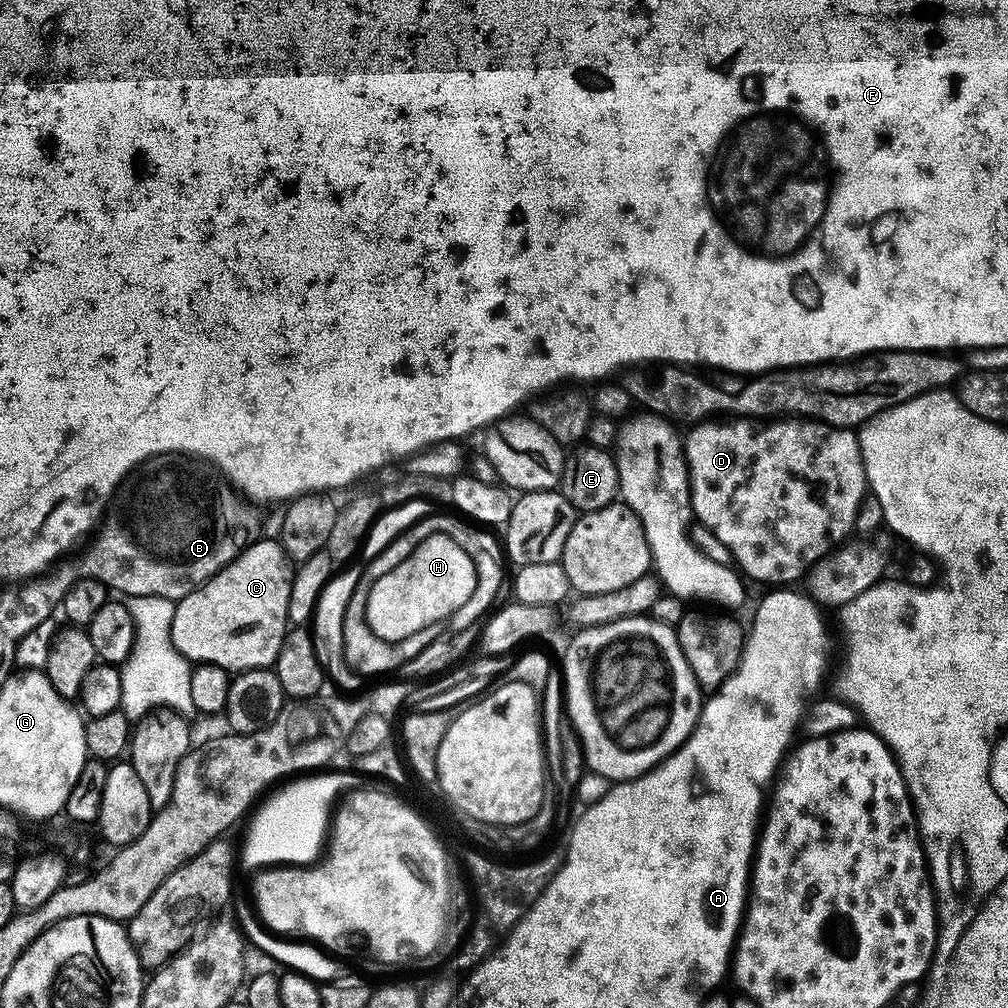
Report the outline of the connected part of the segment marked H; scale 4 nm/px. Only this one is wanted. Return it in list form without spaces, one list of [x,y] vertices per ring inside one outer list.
[[[436,532],[423,537],[416,546],[388,572],[380,572],[369,592],[366,602],[368,625],[386,642],[396,643],[424,626],[445,621],[474,593],[474,564],[454,539],[446,533]]]

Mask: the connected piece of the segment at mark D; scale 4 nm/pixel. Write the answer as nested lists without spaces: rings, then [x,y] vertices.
[[[724,418],[719,422],[705,422],[689,427],[688,437],[683,437],[684,459],[688,462],[688,489],[692,491],[692,515],[703,527],[709,528],[734,554],[735,567],[749,581],[761,580],[764,586],[792,586],[795,580],[803,581],[815,564],[833,555],[849,539],[852,527],[860,516],[860,503],[864,492],[869,491],[868,479],[864,473],[864,463],[860,453],[860,437],[851,428],[831,428],[821,420],[803,418],[777,418],[771,422],[757,422],[747,418]]]

